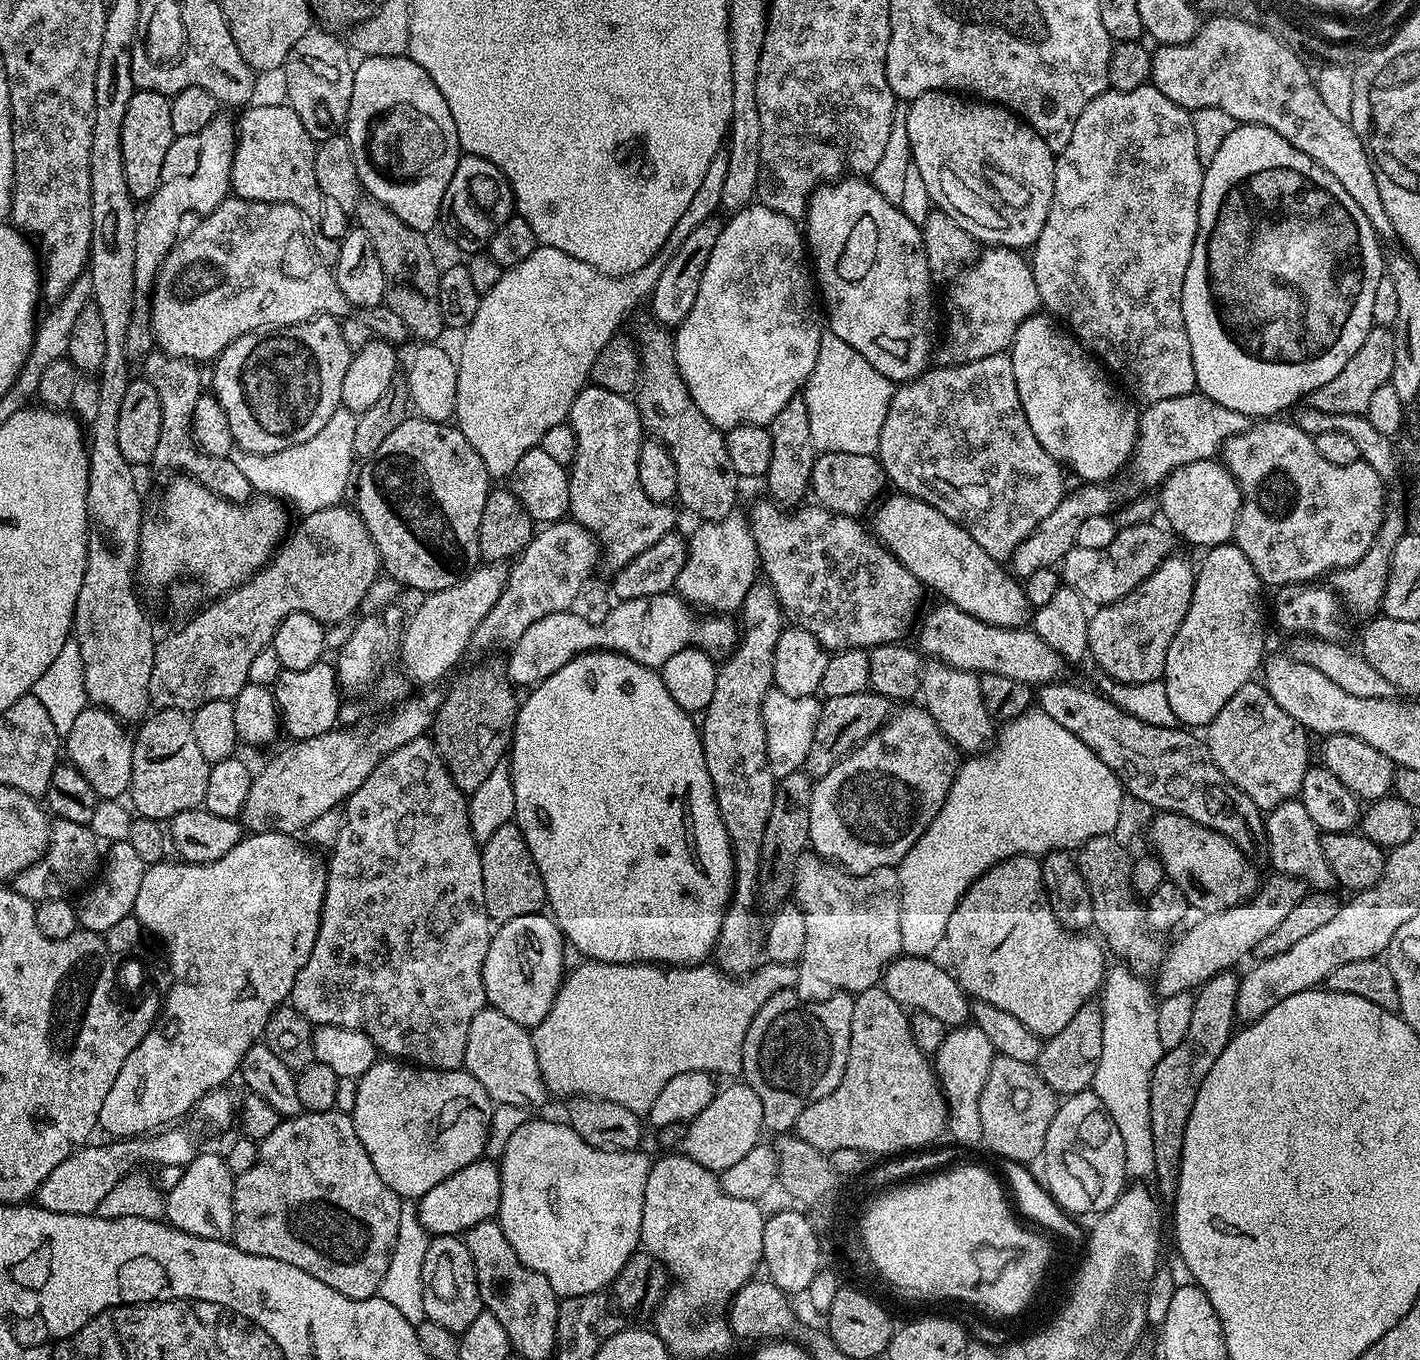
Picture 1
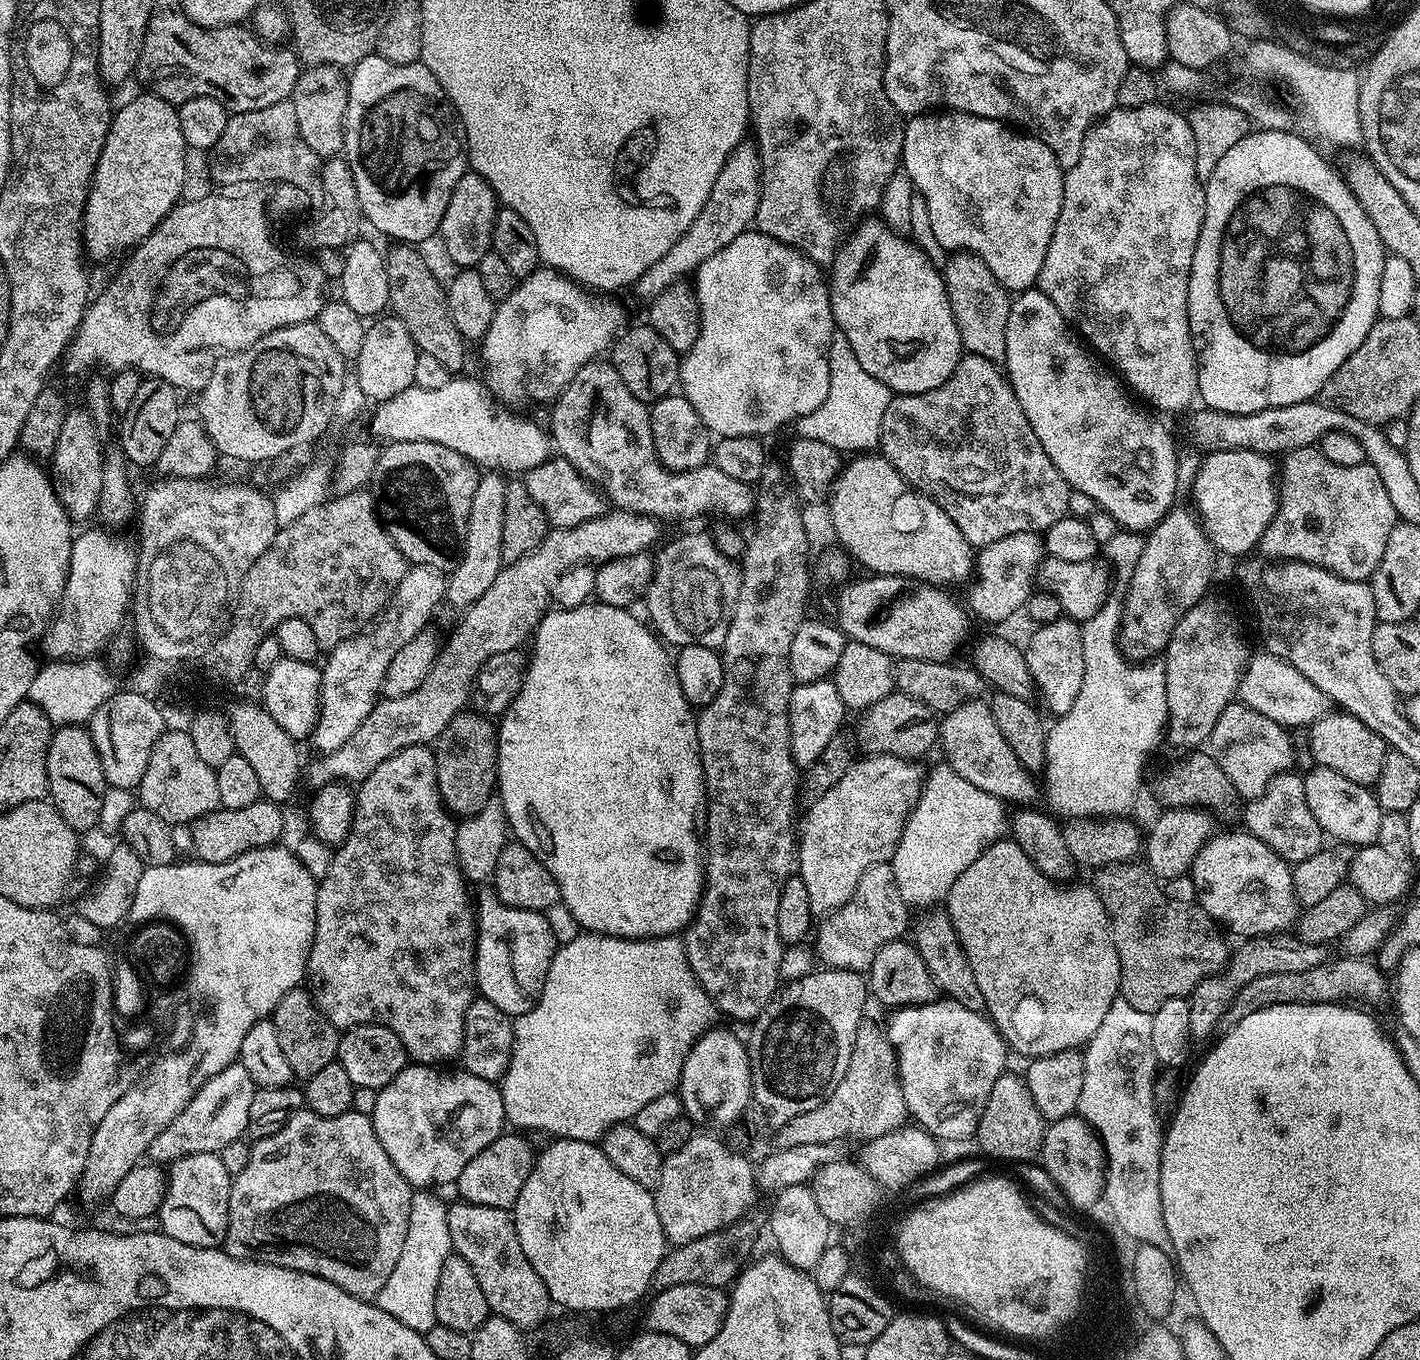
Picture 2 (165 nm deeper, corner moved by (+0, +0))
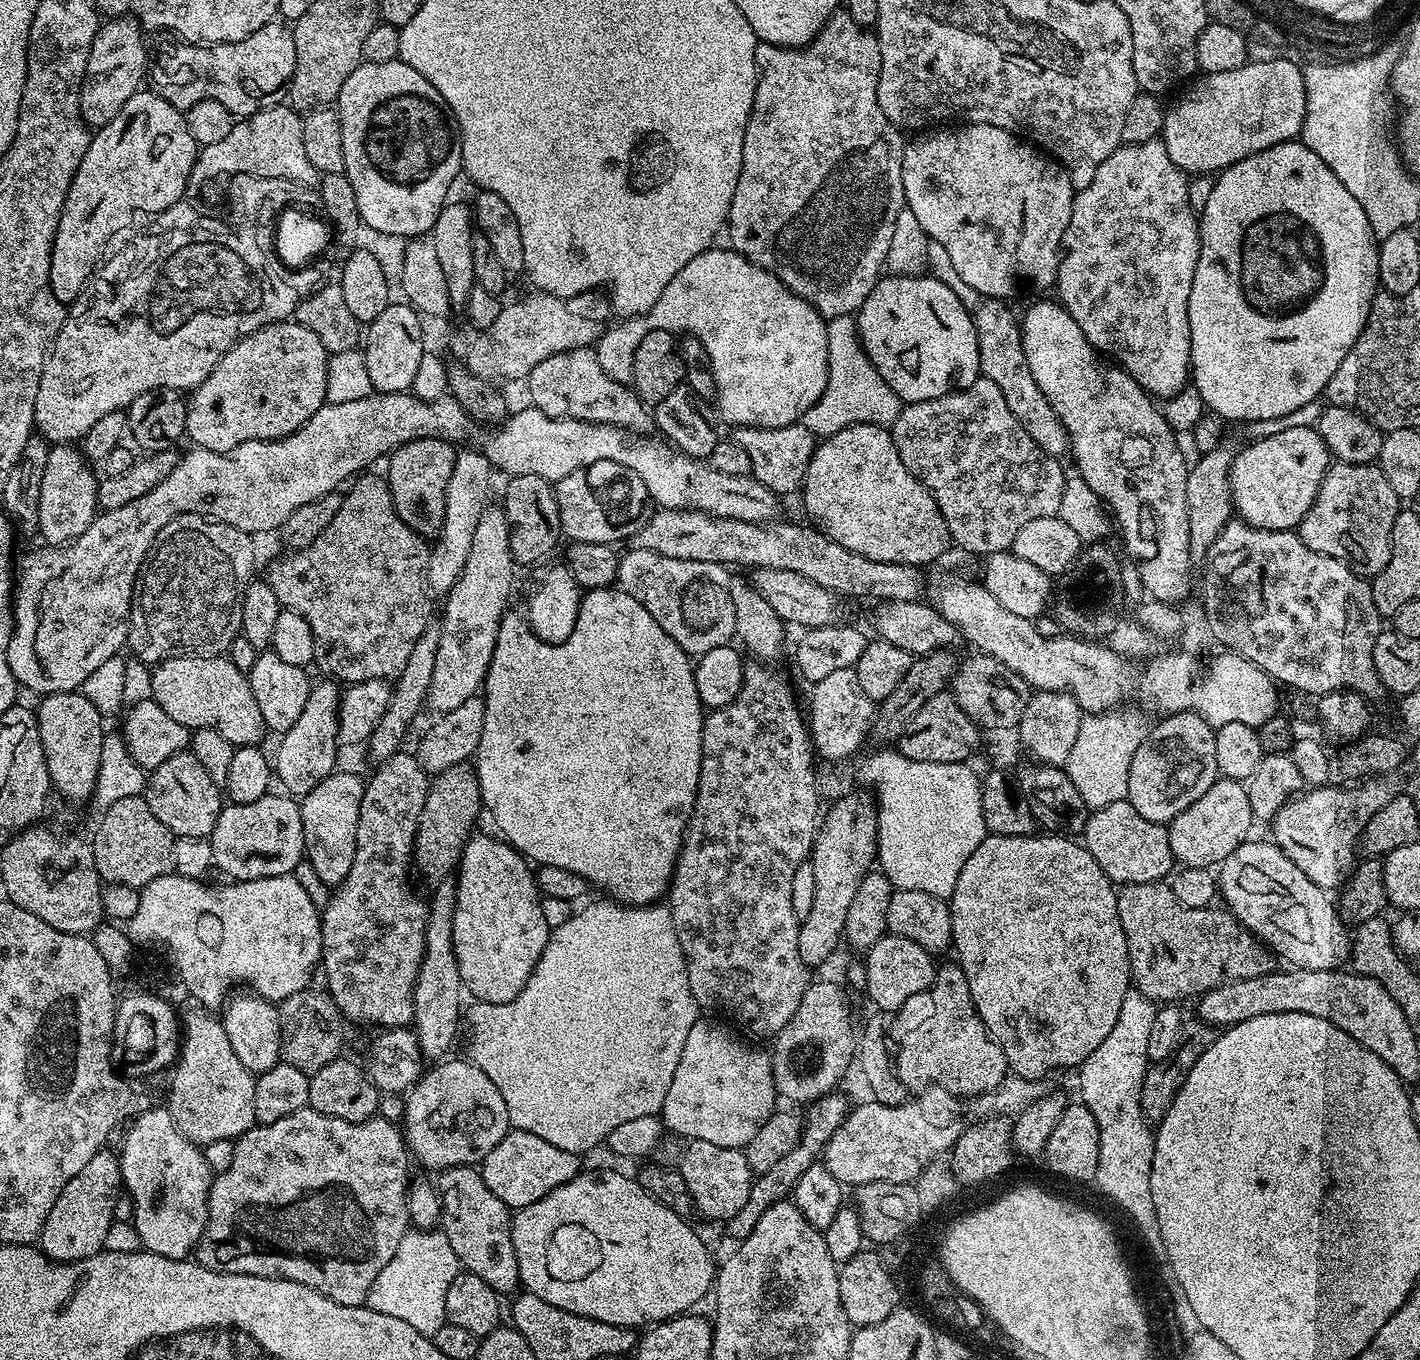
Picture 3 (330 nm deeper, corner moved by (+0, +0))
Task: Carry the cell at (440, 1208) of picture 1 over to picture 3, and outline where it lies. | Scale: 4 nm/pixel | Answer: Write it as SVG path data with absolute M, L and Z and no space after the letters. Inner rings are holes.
M510 1130L504 1135L502 1142L498 1142L498 1146L494 1146L494 1150L490 1150L490 1154L486 1154L486 1158L480 1161L478 1171L486 1186L490 1186L490 1190L498 1194L498 1198L502 1198L508 1209L519 1210L546 1198L546 1194L573 1180L582 1170L580 1160L581 1157L577 1153L558 1150L558 1146L546 1142L546 1138L538 1138L538 1134Z

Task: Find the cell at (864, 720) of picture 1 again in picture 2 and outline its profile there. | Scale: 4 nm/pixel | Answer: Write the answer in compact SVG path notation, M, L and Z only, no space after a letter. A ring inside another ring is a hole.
M893 690L882 702L874 702L860 720L860 740L864 743L864 752L868 754L879 754L881 756L897 756L903 760L919 761L919 756L924 756L932 747L937 747L940 738L940 723L937 713L932 711L930 706L926 706L921 700L910 698L905 692Z

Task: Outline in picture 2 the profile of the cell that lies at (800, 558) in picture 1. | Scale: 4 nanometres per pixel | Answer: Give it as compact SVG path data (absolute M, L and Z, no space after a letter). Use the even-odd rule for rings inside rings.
M600 363L582 366L551 405L550 439L555 451L625 512L669 516L672 520L690 516L751 517L757 498L753 485L730 478L711 462L685 472L672 472L661 462L648 421L649 405L630 394L612 363Z

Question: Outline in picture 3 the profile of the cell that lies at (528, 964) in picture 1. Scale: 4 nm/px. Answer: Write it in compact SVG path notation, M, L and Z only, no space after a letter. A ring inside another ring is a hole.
M473 834L464 844L464 853L460 856L458 875L455 877L457 905L454 906L453 952L463 987L469 993L472 991L477 1001L505 1004L518 998L530 974L536 969L550 935L550 923L544 917L544 908L540 905L541 897L537 895L536 879L529 861L503 839L493 836Z

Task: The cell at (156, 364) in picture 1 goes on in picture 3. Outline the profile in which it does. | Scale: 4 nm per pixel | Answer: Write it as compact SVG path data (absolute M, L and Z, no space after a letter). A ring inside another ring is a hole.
M176 516L166 522L154 538L138 580L138 599L132 610L126 641L127 647L132 647L131 655L149 666L176 656L223 657L241 635L242 602L254 579L252 567L256 564L252 540L247 532L203 516Z

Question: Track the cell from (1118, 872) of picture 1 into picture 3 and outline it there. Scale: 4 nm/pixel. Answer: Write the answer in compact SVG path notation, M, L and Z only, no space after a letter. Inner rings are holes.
M1155 880L1141 884L1127 884L1119 889L1118 918L1126 934L1128 961L1132 971L1131 983L1135 991L1157 1002L1180 1002L1187 996L1199 998L1205 992L1223 984L1238 982L1246 978L1258 978L1277 971L1278 960L1261 941L1257 940L1231 912L1223 907L1184 908L1174 898L1172 885Z

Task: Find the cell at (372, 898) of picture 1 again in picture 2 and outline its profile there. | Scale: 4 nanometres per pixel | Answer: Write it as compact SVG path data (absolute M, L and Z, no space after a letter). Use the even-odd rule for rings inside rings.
M419 744L418 746L406 746L406 750L398 750L398 754L394 754L390 758L386 758L386 762L382 762L378 766L378 770L374 770L364 780L359 781L358 787L355 789L356 807L353 810L353 820L350 826L348 837L344 843L339 845L332 853L332 861L330 862L330 870L326 870L326 878L322 878L316 885L316 925L314 926L314 942L310 950L310 958L308 959L308 971L306 973L306 984L310 989L312 997L316 999L316 1004L322 1010L322 1014L326 1014L326 1018L335 1026L337 1030L347 1030L358 1026L359 1024L381 1024L390 1030L394 1030L394 1034L398 1034L398 1038L402 1042L402 1046L408 1051L409 1057L417 1064L431 1064L433 1066L443 1065L443 1060L452 1060L461 1055L464 1050L464 1019L466 1018L466 1010L472 1005L474 993L477 991L476 986L476 917L474 915L473 905L468 904L469 885L460 872L458 858L455 854L455 834L457 821L449 814L444 804L440 801L440 791L438 790L438 782L436 781L436 754L435 751L427 744Z

